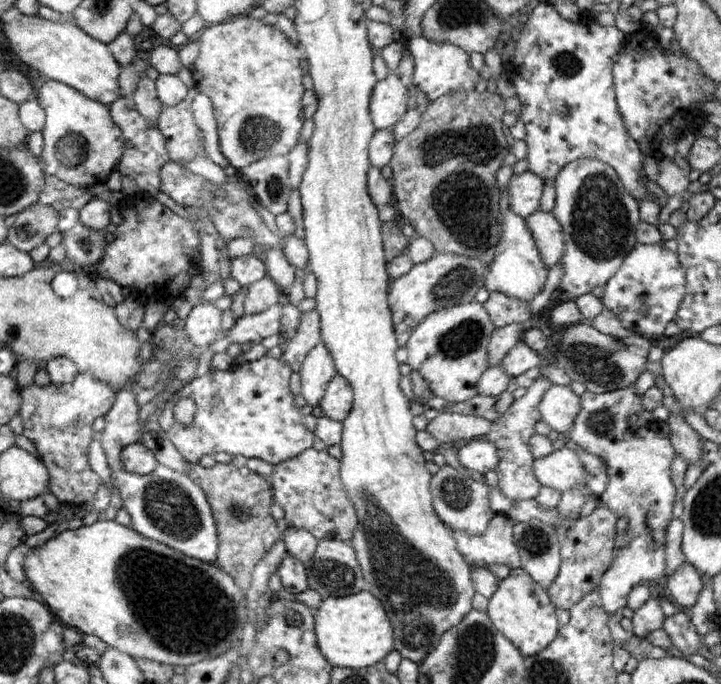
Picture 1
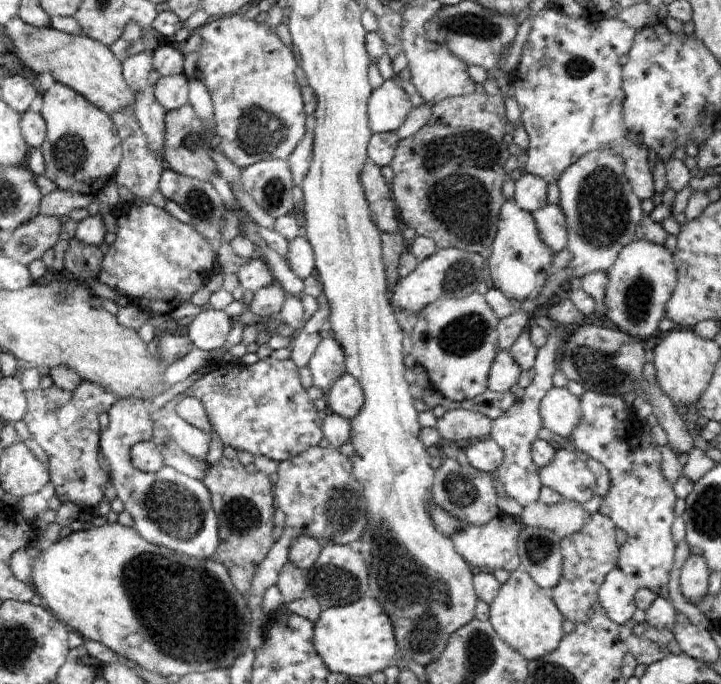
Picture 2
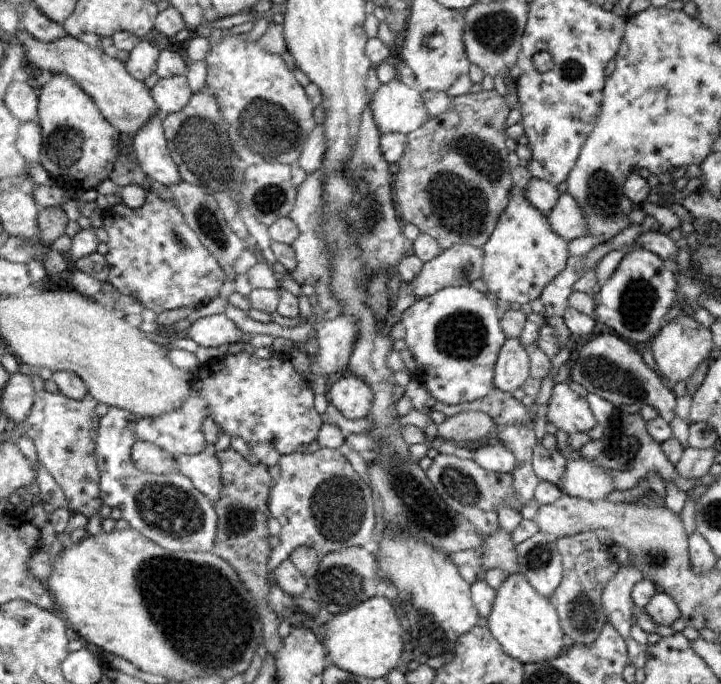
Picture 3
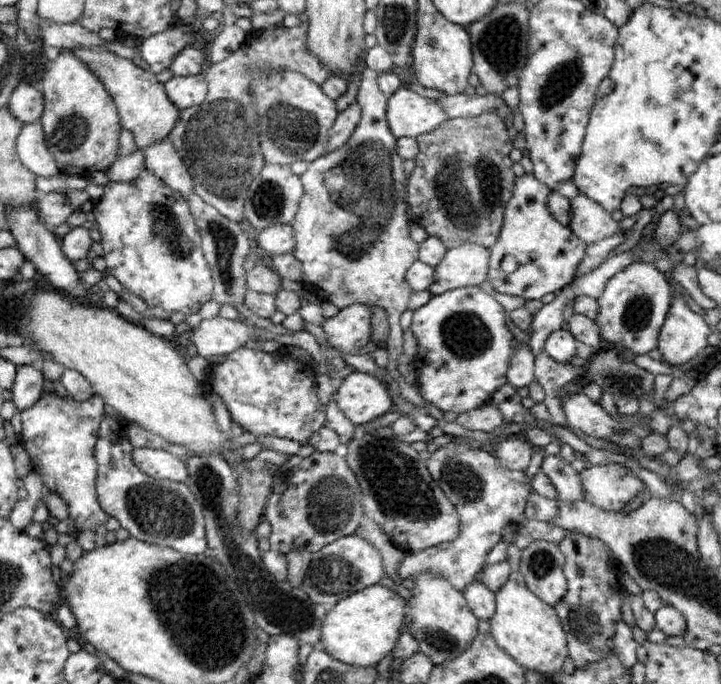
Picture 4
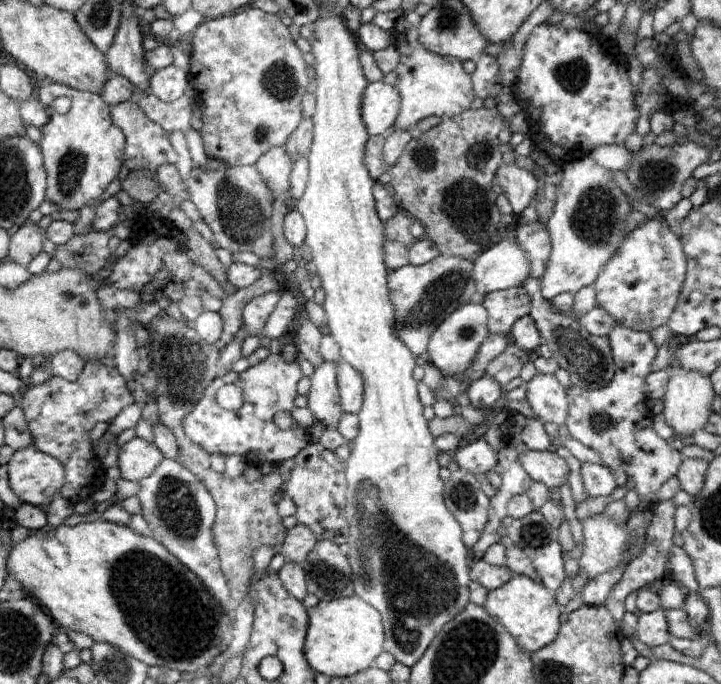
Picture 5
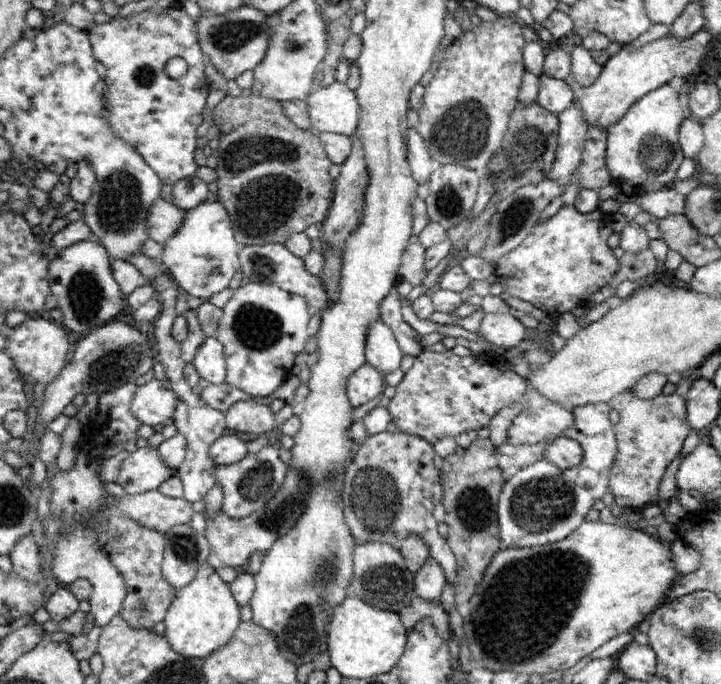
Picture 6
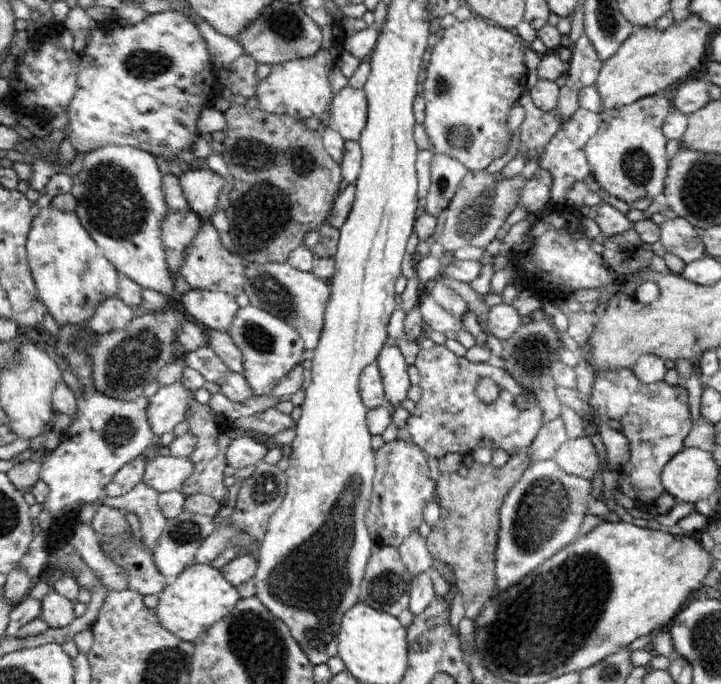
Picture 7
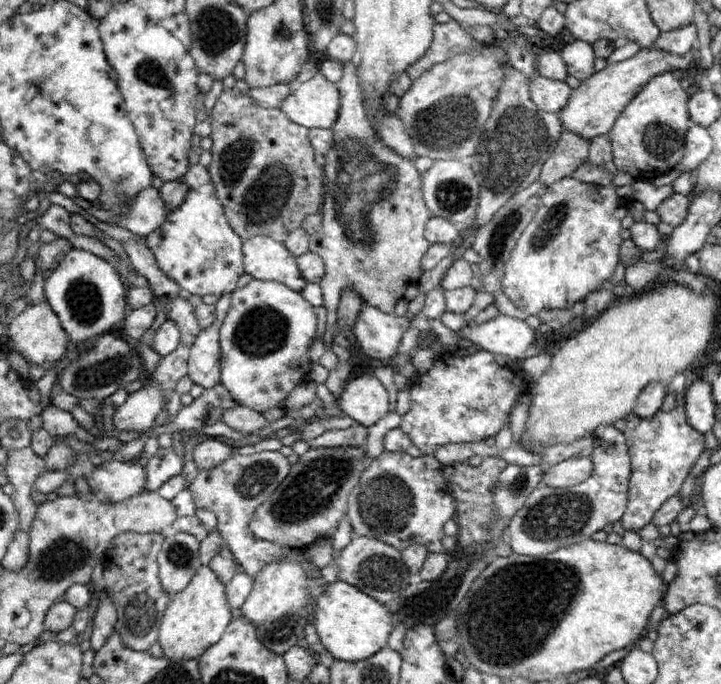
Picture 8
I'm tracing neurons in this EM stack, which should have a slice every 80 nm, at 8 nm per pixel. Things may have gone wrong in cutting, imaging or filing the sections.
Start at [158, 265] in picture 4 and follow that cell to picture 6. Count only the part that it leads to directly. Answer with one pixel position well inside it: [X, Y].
[563, 261]

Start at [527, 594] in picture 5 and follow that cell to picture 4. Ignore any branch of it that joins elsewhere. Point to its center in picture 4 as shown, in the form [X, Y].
[527, 630]

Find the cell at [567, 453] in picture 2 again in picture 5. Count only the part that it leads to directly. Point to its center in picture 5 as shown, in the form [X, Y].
[552, 470]

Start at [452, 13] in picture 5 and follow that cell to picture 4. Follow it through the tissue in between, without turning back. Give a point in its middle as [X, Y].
[500, 42]

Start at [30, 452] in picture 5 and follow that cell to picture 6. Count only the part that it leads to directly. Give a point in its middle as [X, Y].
[700, 472]

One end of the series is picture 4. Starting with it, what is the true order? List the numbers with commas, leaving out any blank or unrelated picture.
4, 8, 3, 6, 2, 1, 7, 5

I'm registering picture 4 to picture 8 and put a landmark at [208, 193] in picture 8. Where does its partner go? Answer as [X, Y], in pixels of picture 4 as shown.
[518, 205]

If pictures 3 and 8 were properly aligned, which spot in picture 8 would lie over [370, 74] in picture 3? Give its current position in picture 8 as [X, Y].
[346, 68]

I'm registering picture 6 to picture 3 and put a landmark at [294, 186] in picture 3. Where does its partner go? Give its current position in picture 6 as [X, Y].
[427, 191]

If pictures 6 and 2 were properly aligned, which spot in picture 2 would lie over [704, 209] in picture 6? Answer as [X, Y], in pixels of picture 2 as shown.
[18, 207]

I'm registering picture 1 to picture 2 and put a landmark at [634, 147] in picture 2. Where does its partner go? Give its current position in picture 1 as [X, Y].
[627, 151]

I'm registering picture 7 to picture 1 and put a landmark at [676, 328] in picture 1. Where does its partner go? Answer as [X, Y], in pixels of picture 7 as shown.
[43, 317]

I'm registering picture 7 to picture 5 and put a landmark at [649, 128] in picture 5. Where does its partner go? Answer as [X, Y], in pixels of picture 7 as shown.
[57, 116]

